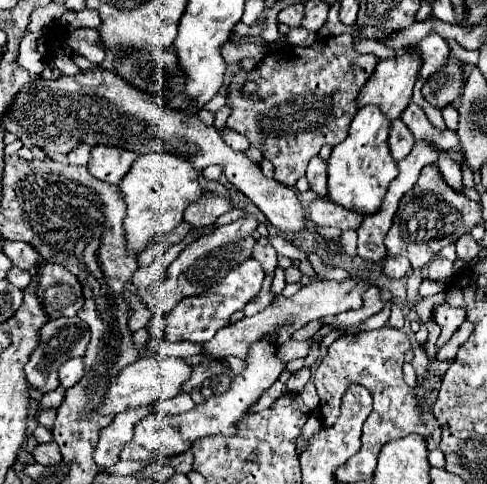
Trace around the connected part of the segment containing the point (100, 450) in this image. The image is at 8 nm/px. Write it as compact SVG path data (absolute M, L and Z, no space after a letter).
M151 405L147 407L139 407L139 409L129 409L127 413L119 413L111 425L107 425L101 431L99 443L95 447L95 463L99 467L111 467L119 461L119 453L123 449L123 445L127 445L127 441L131 441L133 437L133 427L139 419L147 417L147 413L151 413Z

